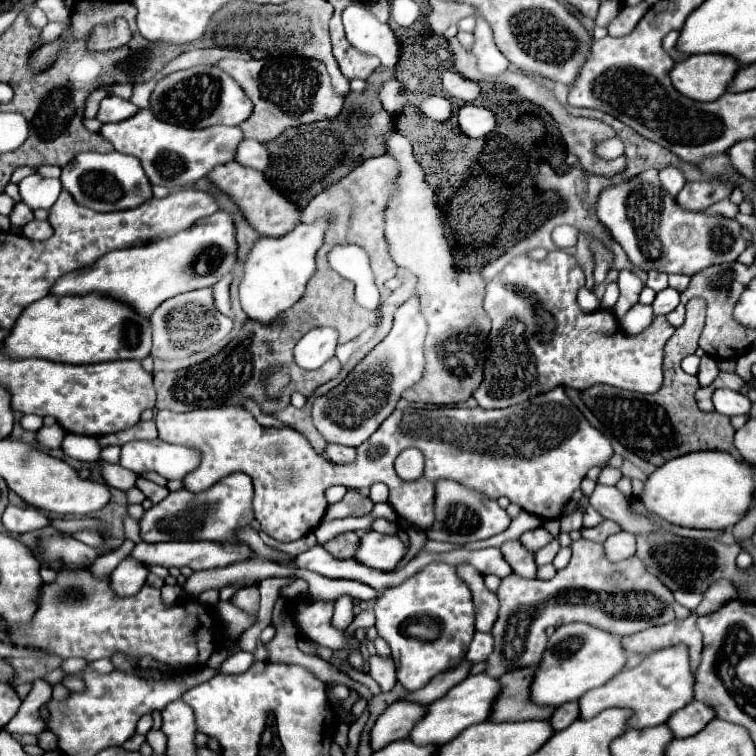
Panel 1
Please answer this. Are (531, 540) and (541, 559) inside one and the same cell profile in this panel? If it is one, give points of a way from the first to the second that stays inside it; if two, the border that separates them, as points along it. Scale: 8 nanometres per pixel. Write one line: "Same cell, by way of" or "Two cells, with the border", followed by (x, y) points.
Two cells, with the border (533, 552), (536, 552), (538, 549), (541, 549), (542, 547), (545, 547), (553, 539)

